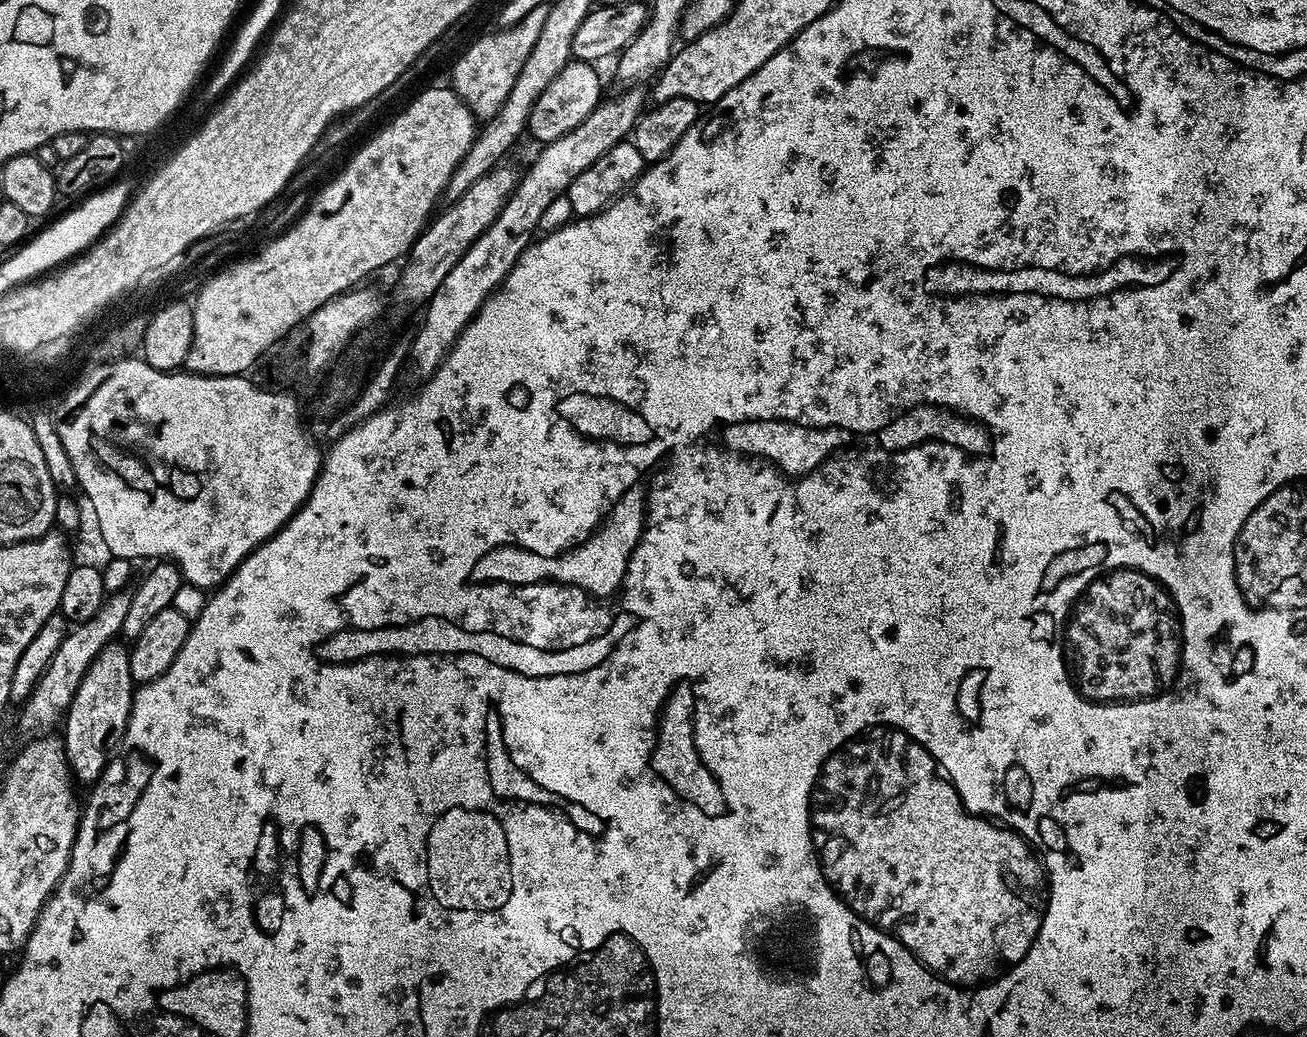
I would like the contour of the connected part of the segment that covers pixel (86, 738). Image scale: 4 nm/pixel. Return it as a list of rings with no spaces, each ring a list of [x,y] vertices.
[[[123,643],[107,644],[98,654],[98,658],[90,662],[90,670],[86,670],[67,712],[64,713],[64,753],[72,768],[73,777],[79,783],[81,780],[85,786],[95,784],[96,779],[104,772],[114,749],[124,739],[134,695],[128,653],[129,649]]]

